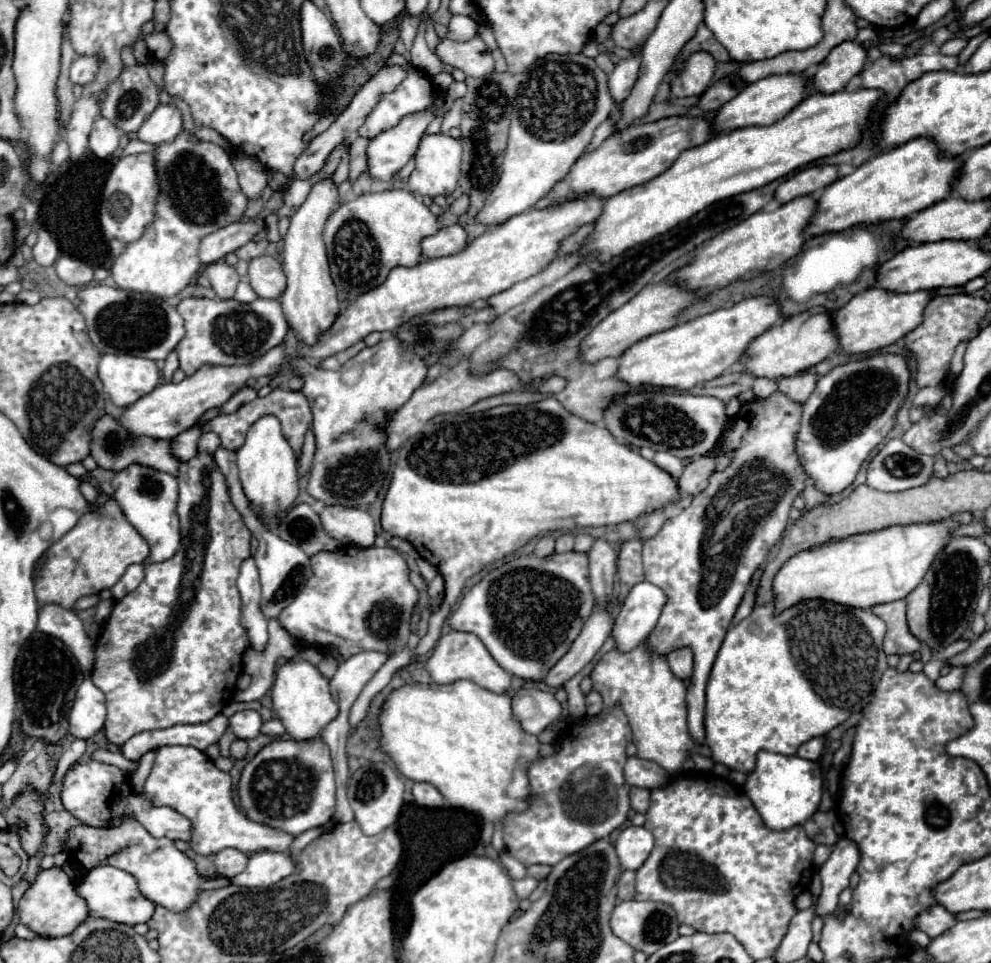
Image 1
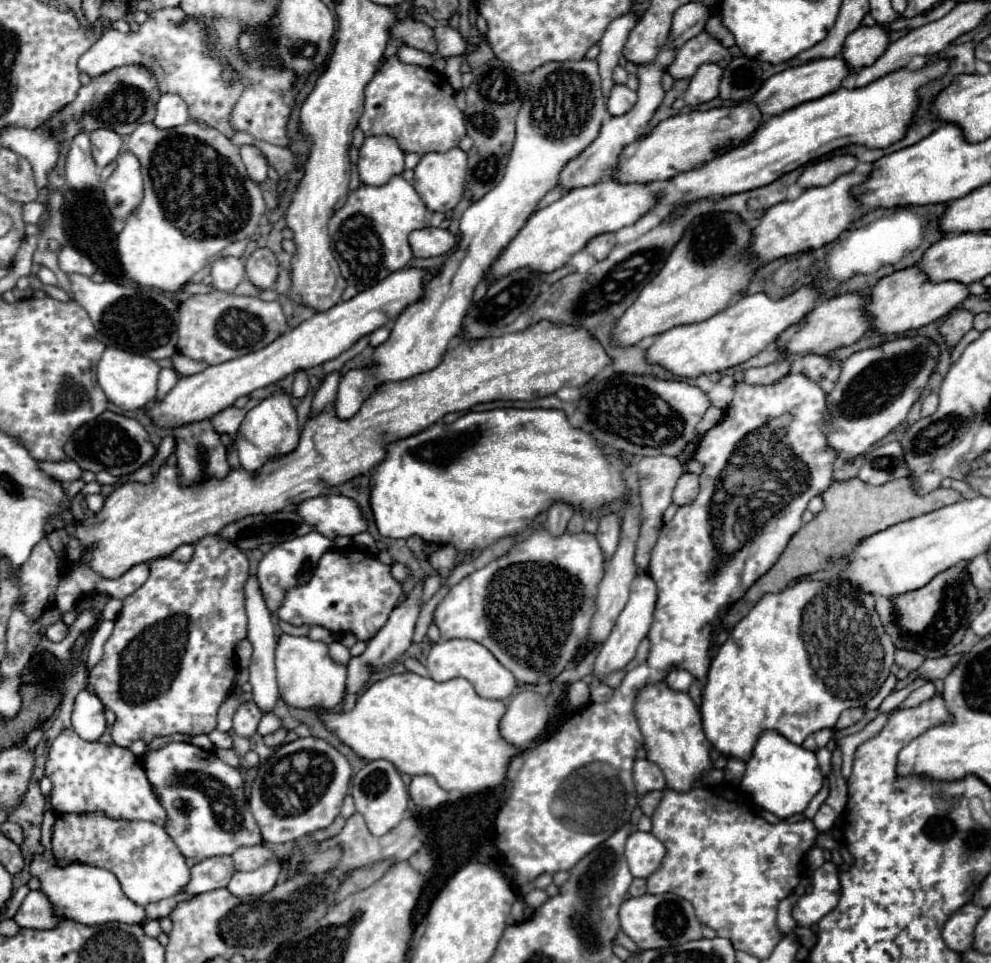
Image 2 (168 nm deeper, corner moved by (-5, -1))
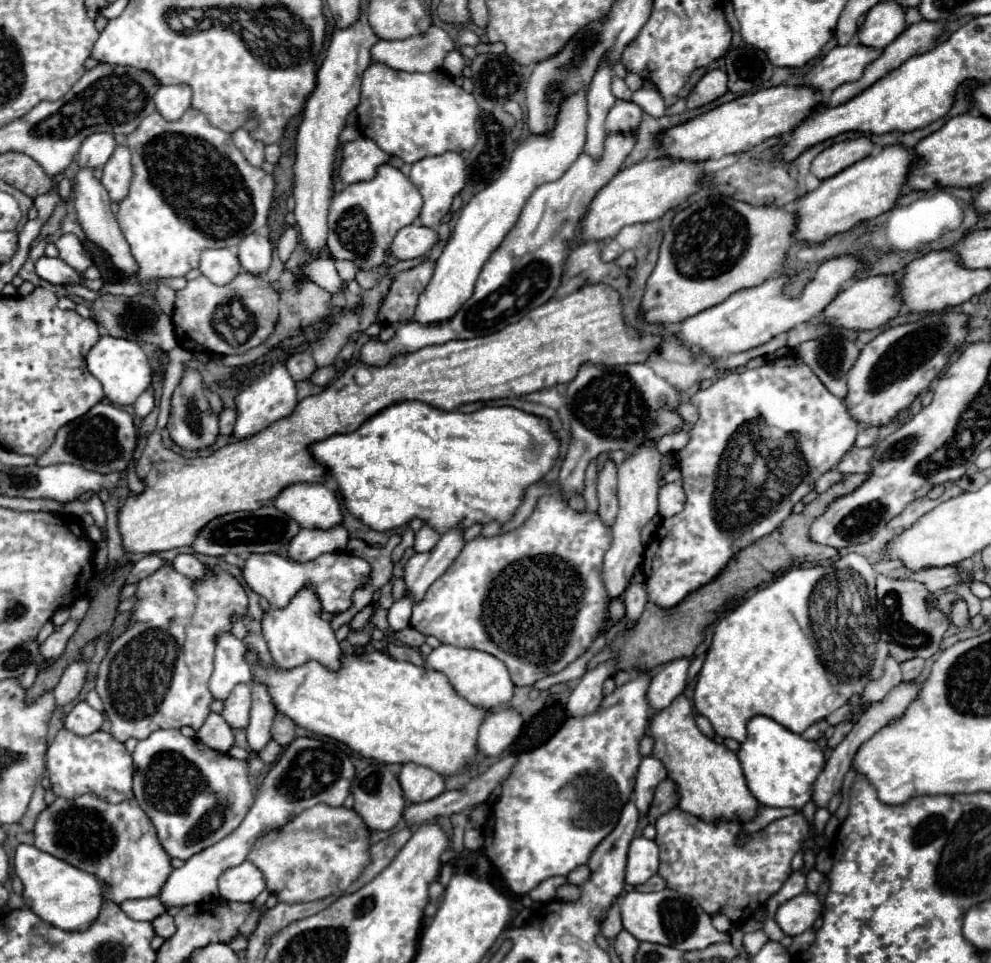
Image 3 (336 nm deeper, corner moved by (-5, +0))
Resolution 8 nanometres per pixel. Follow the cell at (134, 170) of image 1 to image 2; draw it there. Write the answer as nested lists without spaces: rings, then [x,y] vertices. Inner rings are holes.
[[[122,152],[116,158],[116,170],[104,182],[104,198],[114,220],[126,220],[142,204],[144,182],[134,154]]]

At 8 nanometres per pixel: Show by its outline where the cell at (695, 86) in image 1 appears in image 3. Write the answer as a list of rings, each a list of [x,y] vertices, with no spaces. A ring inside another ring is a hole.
[[[720,69],[708,71],[698,81],[698,85],[692,89],[692,93],[688,95],[688,99],[686,99],[688,109],[696,109],[696,107],[702,107],[706,103],[712,103],[714,99],[718,99],[726,91],[728,91],[728,75]]]

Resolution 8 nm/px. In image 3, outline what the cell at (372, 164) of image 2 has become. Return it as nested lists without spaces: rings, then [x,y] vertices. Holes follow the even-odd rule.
[[[358,137],[342,145],[342,161],[338,177],[342,183],[368,181],[376,175],[376,167],[388,163],[388,155],[368,137]]]

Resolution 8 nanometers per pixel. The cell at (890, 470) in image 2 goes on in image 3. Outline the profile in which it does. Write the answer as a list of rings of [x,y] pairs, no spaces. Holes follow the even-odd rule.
[[[852,447],[836,465],[836,469],[840,473],[868,473],[870,465],[868,459],[872,459],[874,449],[860,449],[860,447]]]

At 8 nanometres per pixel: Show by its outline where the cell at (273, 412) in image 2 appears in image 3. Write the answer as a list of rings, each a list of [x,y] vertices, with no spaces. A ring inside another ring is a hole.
[[[274,361],[268,371],[258,373],[258,377],[254,381],[244,385],[244,389],[236,395],[234,403],[236,403],[234,439],[246,439],[254,433],[260,433],[270,423],[278,421],[282,417],[288,417],[294,411],[298,399],[296,399],[296,385],[284,367],[284,361]]]

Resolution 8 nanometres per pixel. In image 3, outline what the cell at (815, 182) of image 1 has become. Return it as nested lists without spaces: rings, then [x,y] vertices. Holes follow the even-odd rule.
[[[856,137],[856,139],[842,141],[842,143],[834,143],[828,149],[824,149],[820,155],[816,155],[810,171],[818,179],[834,177],[836,173],[844,171],[846,167],[870,155],[872,149],[874,149],[874,143],[870,137]]]

